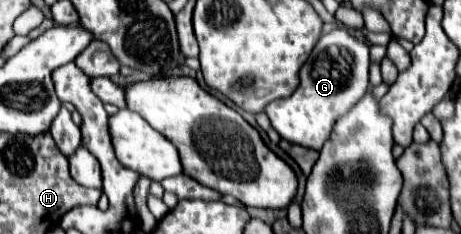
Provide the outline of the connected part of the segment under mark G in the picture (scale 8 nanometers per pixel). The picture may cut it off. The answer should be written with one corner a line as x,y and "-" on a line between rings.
336,28
324,34
300,70
300,84
296,92
290,98
276,100
266,106
272,128
288,142
320,150
328,140
336,120
350,112
354,104
368,92
368,52
370,48
352,38
346,30

